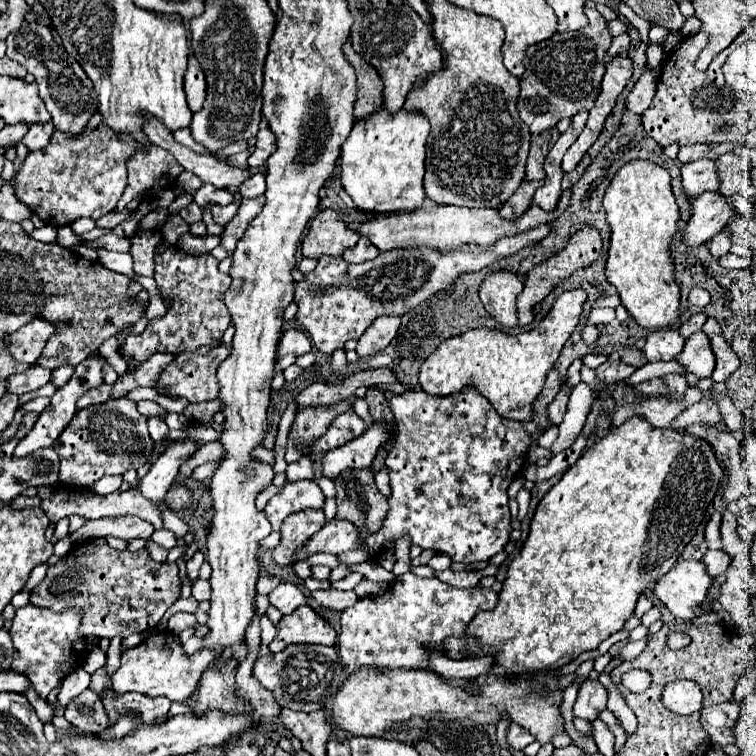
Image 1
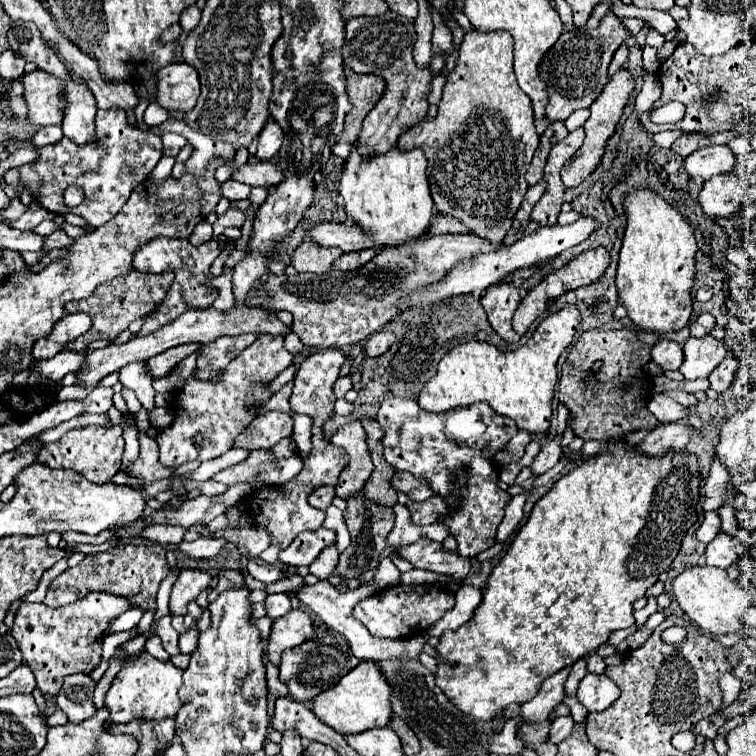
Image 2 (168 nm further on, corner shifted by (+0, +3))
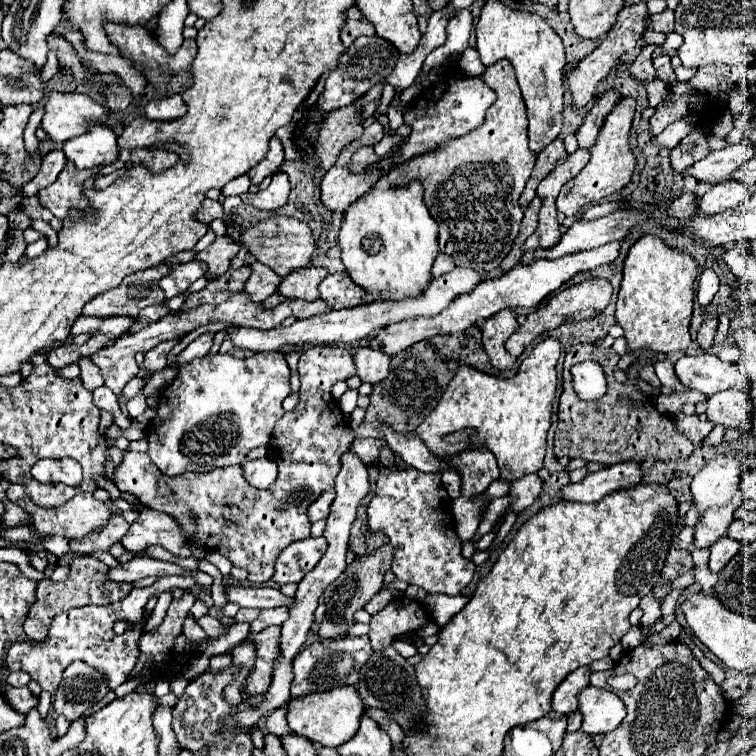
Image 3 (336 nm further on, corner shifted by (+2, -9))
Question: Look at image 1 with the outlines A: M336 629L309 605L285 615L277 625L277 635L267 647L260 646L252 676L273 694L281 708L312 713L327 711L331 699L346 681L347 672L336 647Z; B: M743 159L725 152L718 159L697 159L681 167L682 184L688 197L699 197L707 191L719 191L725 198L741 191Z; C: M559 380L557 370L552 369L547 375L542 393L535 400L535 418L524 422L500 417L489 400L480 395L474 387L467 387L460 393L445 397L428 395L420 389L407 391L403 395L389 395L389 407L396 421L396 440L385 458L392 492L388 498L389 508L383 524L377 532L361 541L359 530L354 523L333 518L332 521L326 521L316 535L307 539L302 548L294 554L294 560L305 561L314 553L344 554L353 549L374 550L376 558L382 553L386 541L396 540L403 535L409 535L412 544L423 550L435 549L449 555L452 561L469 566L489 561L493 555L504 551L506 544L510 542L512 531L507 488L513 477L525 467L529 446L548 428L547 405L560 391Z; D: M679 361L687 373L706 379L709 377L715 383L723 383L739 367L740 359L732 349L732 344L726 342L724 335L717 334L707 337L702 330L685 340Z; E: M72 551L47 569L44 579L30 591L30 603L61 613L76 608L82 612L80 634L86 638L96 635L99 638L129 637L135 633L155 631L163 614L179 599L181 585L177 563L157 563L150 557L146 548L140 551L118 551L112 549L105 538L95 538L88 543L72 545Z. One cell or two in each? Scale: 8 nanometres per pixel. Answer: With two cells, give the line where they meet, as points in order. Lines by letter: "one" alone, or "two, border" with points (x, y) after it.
A: two, border (335, 646), (320, 643), (292, 643), (278, 652), (268, 650)
B: two, border (717, 160), (718, 175), (718, 190)
C: one
D: two, border (710, 338), (710, 347), (715, 357), (710, 378)
E: one

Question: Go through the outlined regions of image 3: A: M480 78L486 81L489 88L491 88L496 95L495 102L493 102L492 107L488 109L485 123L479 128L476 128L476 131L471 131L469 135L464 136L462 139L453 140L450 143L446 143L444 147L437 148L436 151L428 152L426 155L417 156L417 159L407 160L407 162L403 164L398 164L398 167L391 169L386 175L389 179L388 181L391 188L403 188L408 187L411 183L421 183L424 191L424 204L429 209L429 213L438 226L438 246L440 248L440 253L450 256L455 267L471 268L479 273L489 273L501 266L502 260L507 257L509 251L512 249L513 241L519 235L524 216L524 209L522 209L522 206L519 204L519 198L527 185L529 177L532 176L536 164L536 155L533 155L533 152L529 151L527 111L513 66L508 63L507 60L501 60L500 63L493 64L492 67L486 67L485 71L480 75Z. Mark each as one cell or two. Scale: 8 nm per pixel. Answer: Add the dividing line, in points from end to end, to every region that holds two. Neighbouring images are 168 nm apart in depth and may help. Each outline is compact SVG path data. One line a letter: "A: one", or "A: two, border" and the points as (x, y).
A: one

